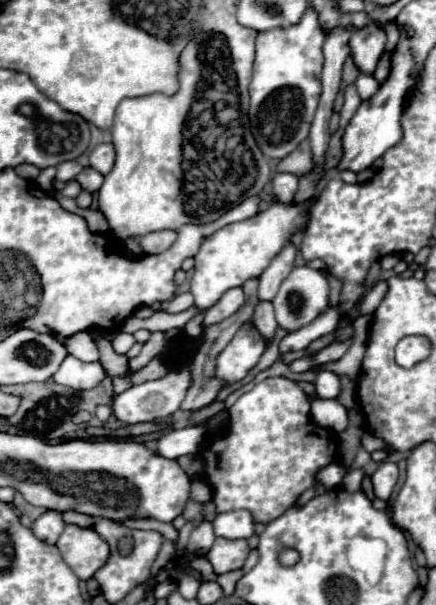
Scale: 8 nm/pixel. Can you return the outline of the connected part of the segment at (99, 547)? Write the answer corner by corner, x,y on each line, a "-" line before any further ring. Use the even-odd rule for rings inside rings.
66,525
56,547
78,579
84,581
88,581
108,559
106,541
102,541
94,529
82,529
78,525

